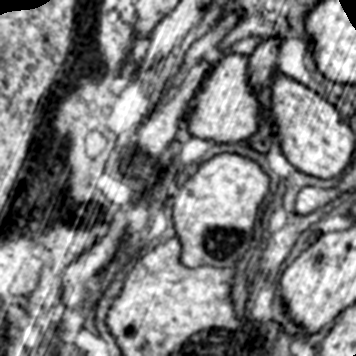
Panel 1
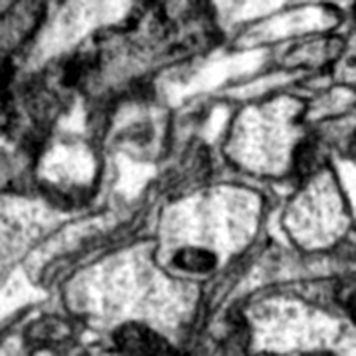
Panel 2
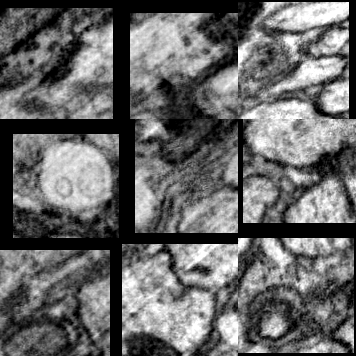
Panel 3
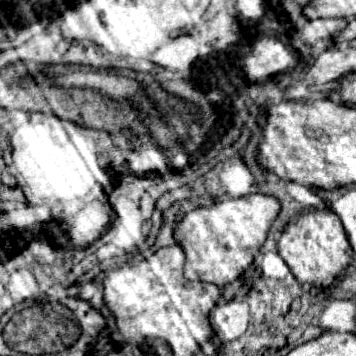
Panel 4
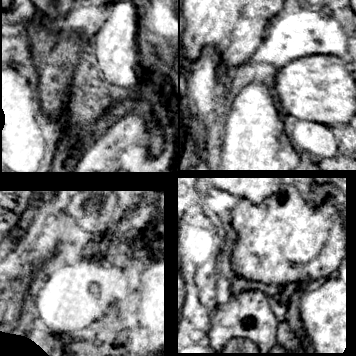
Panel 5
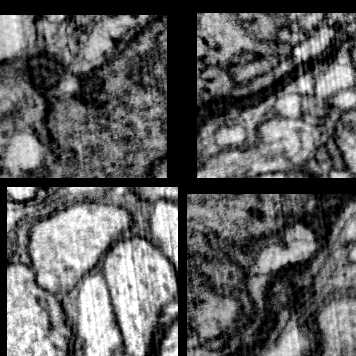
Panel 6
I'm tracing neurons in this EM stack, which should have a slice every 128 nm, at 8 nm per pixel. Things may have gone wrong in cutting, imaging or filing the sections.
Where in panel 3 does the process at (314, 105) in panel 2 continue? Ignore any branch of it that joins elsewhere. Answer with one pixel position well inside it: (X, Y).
(339, 97)

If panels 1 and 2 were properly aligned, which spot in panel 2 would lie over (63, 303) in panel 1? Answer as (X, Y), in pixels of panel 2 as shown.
(19, 237)

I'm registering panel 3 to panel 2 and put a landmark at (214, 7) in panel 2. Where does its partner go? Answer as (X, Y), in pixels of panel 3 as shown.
(225, 20)

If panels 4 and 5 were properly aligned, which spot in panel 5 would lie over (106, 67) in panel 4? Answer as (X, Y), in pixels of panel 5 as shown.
(31, 202)

